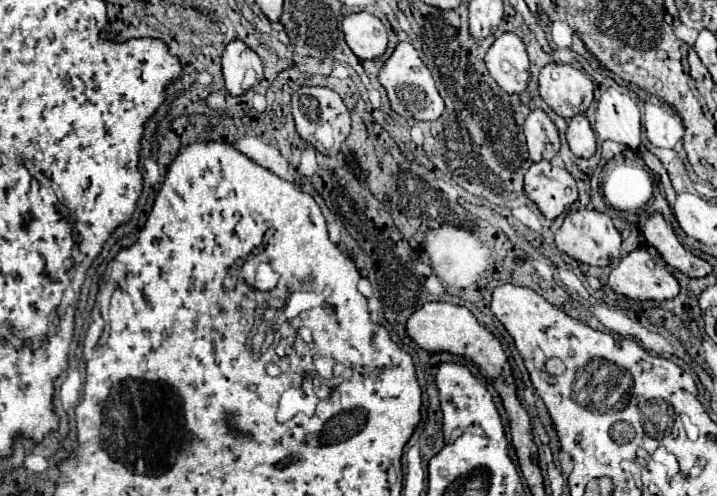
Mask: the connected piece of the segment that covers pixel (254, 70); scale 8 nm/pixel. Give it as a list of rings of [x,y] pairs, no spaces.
[[[233,40],[223,54],[223,76],[229,94],[241,96],[263,80],[263,64],[251,48],[241,40]]]

